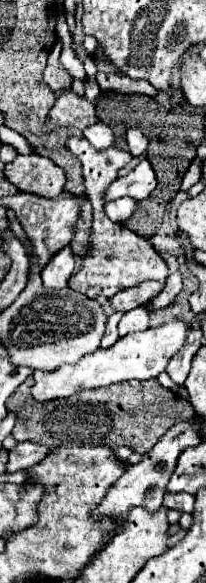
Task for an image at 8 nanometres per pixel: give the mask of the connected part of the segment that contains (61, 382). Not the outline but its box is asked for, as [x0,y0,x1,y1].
[30,320,190,402]

